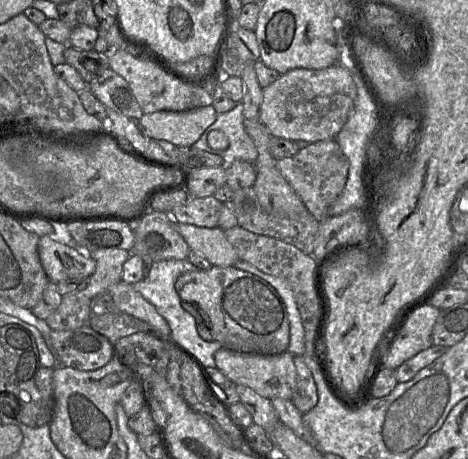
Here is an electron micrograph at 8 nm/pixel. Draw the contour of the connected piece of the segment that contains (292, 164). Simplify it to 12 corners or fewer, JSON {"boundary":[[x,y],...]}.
{"boundary":[[336,140],[276,164],[311,215],[327,219],[349,161]]}

